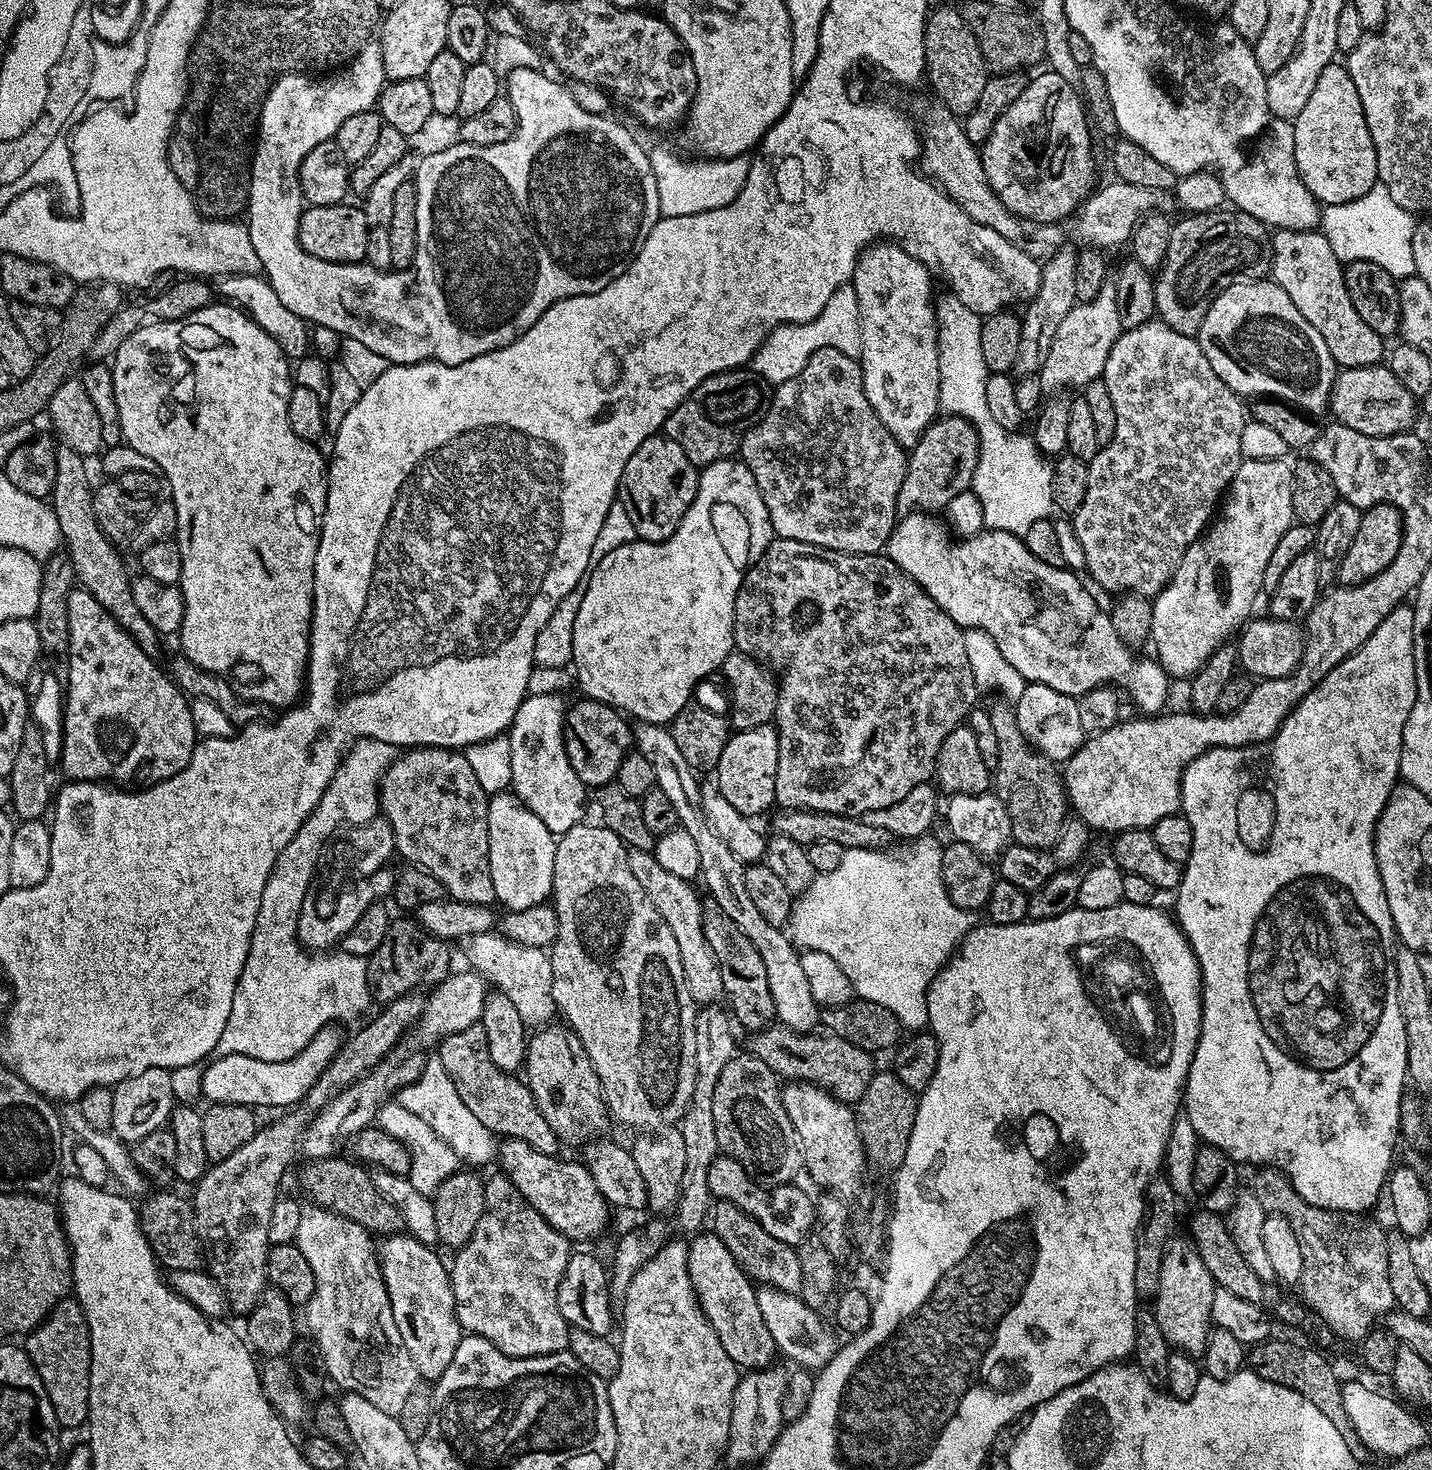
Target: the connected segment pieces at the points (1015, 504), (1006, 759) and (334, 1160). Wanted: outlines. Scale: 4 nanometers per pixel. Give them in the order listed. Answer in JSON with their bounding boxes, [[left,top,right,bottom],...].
[[935,290,1055,537],[987,698,1070,849],[300,1155,405,1234]]

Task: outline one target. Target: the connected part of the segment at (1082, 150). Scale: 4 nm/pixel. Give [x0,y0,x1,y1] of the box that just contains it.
[980,70,1094,224]

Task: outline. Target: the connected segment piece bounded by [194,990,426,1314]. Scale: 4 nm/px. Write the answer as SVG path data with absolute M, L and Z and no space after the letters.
M423 991L408 992L402 998L392 1000L383 1005L380 1013L373 1018L369 1024L364 1024L352 1037L345 1039L340 1045L338 1054L326 1066L326 1070L314 1082L312 1089L305 1094L299 1104L287 1109L277 1118L273 1124L257 1127L254 1138L246 1142L239 1150L234 1150L230 1158L215 1161L204 1173L203 1178L195 1181L196 1198L194 1205L196 1212L196 1226L201 1240L206 1242L206 1256L210 1261L210 1273L217 1280L218 1285L225 1291L231 1311L247 1314L260 1302L269 1287L268 1282L268 1231L270 1230L270 1210L274 1210L274 1202L281 1195L280 1183L288 1172L296 1152L301 1151L304 1139L304 1130L312 1123L312 1120L320 1113L330 1101L342 1090L346 1090L357 1080L367 1076L381 1061L389 1059L393 1054L392 1047L403 1038L404 1032L417 1027L419 1018L424 1012L424 1001L426 999Z

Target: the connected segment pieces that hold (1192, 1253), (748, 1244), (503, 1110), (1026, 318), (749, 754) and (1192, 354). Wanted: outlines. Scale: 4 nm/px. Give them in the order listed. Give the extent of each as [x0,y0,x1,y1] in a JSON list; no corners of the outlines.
[[1154,1238,1217,1357],[710,1200,802,1294],[438,1022,562,1156],[1013,246,1078,377],[714,724,778,818],[1071,318,1246,598]]

